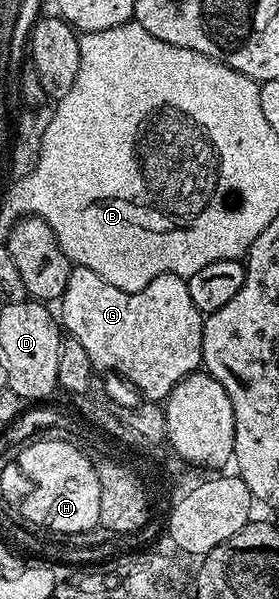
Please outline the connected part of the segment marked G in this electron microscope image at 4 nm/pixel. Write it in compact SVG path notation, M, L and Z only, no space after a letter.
M81 265L75 266L70 271L70 279L66 279L66 291L64 296L58 302L58 317L62 322L63 328L66 330L67 336L78 339L78 343L82 343L82 348L86 350L86 355L90 355L90 363L97 369L104 369L109 374L116 374L128 381L140 393L141 398L145 401L163 402L165 397L170 395L170 391L174 391L176 384L186 375L197 372L202 365L202 331L204 330L205 314L198 311L198 307L194 307L194 299L190 299L190 287L185 278L174 275L173 273L163 273L154 279L150 279L150 283L146 283L146 287L142 287L142 291L137 293L127 293L118 287L114 287L114 283L106 283L106 279L102 279L102 275L94 275L94 271L90 271Z

